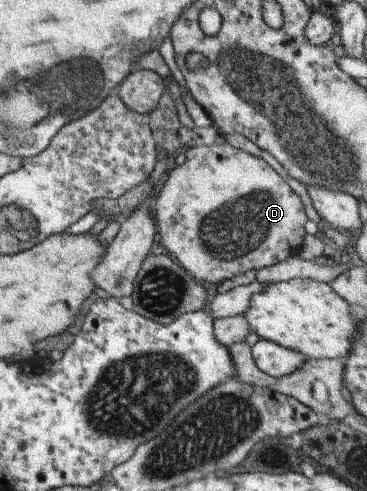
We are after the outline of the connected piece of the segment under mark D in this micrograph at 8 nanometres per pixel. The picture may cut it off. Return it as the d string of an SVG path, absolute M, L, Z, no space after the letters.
M216 144L209 146L193 146L187 147L183 150L185 154L185 161L182 165L170 165L169 177L164 182L158 198L156 199L156 218L161 245L173 255L177 260L177 264L190 277L193 277L195 282L199 284L211 283L211 285L221 284L224 280L230 279L236 275L243 274L249 270L259 270L268 266L273 266L275 263L284 261L287 257L297 253L301 246L302 240L306 235L304 231L304 223L308 220L303 211L299 197L291 191L286 185L285 181L281 179L269 165L266 164L265 159L260 157L253 157L249 153L234 149L228 144Z

